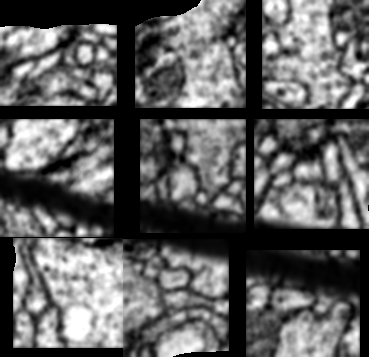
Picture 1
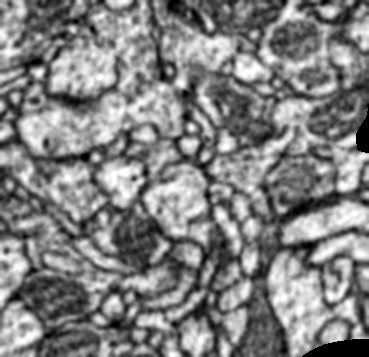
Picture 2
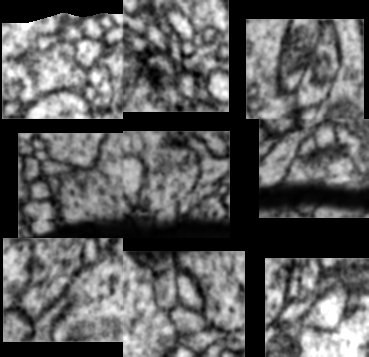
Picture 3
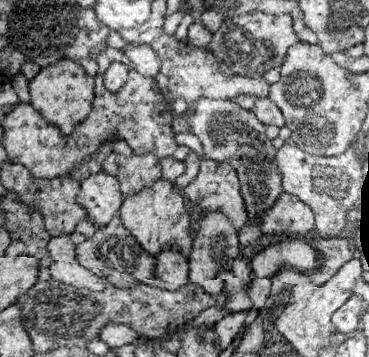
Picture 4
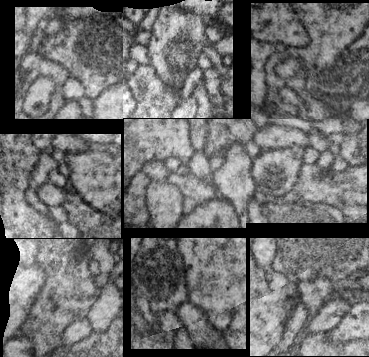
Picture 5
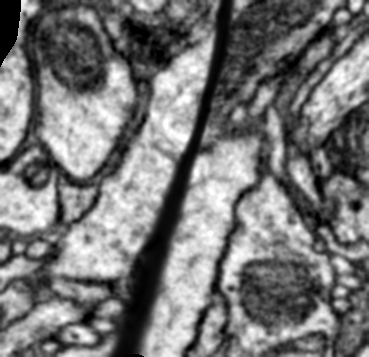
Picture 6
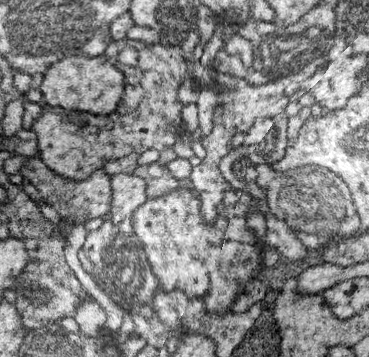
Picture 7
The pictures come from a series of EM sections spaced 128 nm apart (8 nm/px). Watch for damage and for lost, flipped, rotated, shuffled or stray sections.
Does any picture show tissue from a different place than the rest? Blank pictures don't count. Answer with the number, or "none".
6

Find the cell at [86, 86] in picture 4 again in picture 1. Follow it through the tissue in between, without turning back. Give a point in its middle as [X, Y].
[37, 138]

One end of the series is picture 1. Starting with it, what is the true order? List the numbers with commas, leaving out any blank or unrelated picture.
1, 3, 5, 7, 2, 4

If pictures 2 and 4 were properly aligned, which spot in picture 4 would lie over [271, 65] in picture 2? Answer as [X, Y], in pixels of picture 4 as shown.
[279, 112]

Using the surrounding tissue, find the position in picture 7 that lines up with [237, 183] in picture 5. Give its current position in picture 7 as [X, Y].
[206, 179]

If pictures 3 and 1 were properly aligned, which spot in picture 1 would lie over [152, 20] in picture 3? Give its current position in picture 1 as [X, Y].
[204, 19]

